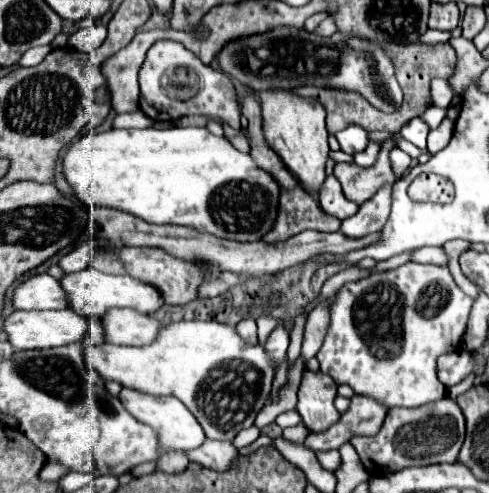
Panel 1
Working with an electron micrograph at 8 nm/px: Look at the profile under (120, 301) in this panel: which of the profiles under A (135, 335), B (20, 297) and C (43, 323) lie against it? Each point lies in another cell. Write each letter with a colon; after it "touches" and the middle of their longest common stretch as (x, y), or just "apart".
A: touches (123, 308)
B: touches (64, 293)
C: touches (81, 314)

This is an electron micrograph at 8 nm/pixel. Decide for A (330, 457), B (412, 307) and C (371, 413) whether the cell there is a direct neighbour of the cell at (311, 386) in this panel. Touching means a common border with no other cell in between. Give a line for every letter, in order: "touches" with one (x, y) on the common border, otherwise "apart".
A: apart
B: touches (330, 376)
C: touches (328, 427)

